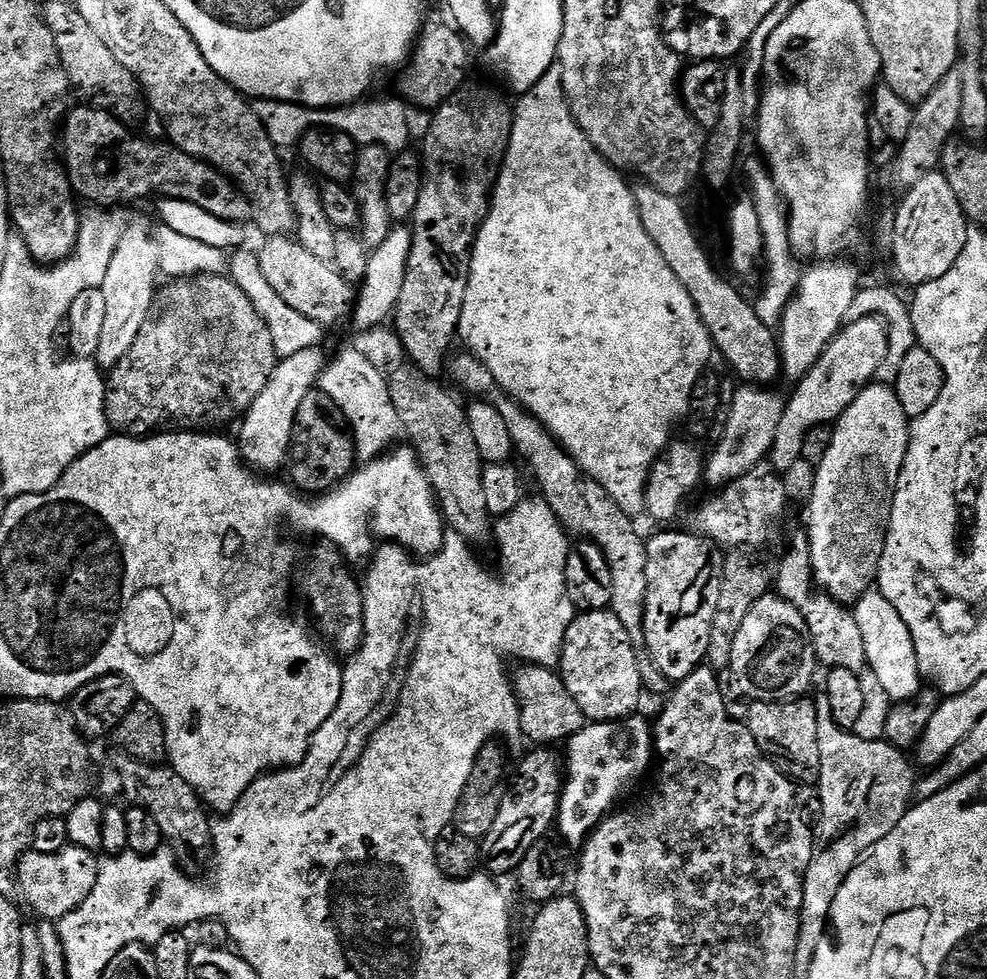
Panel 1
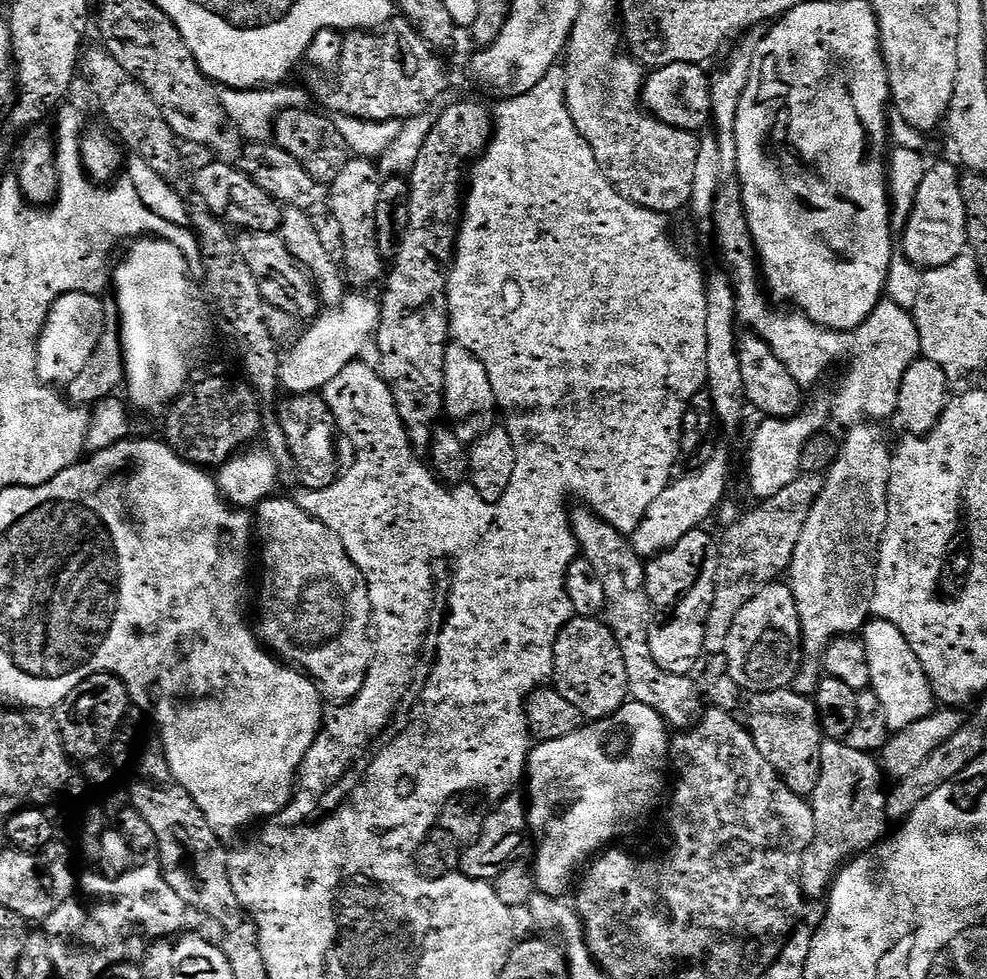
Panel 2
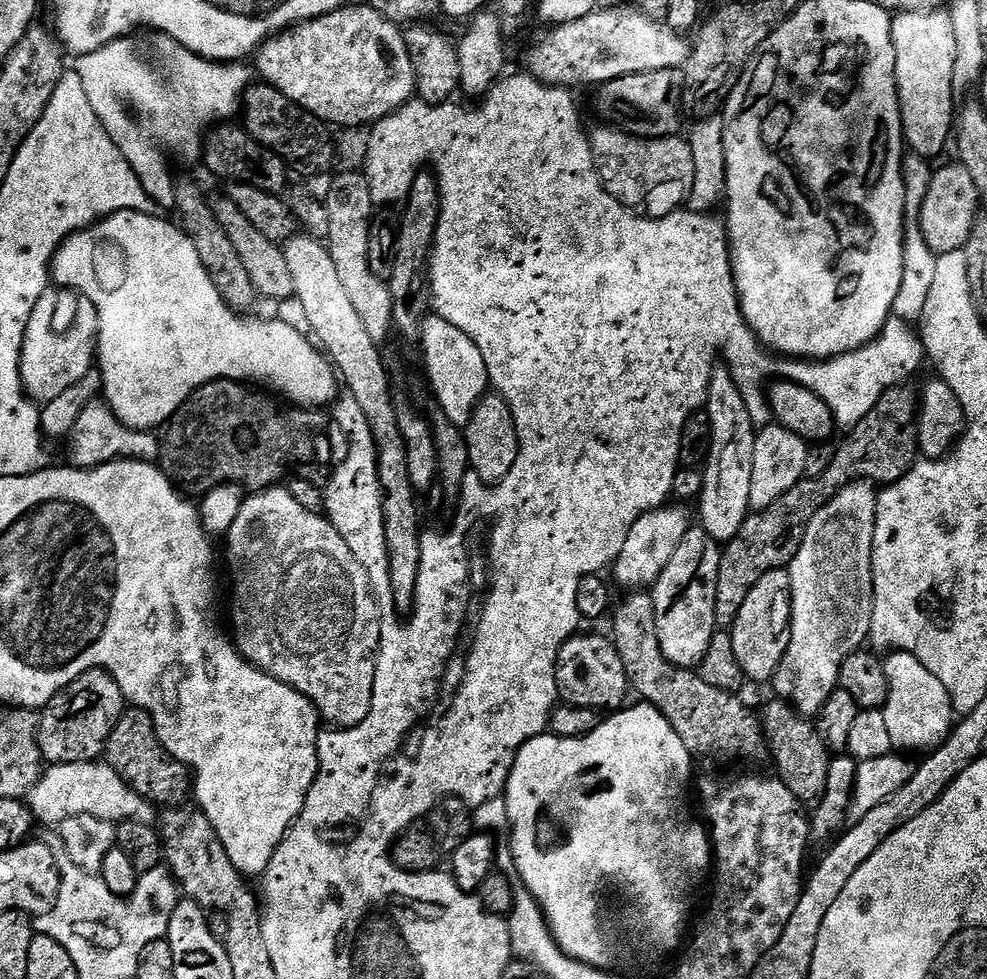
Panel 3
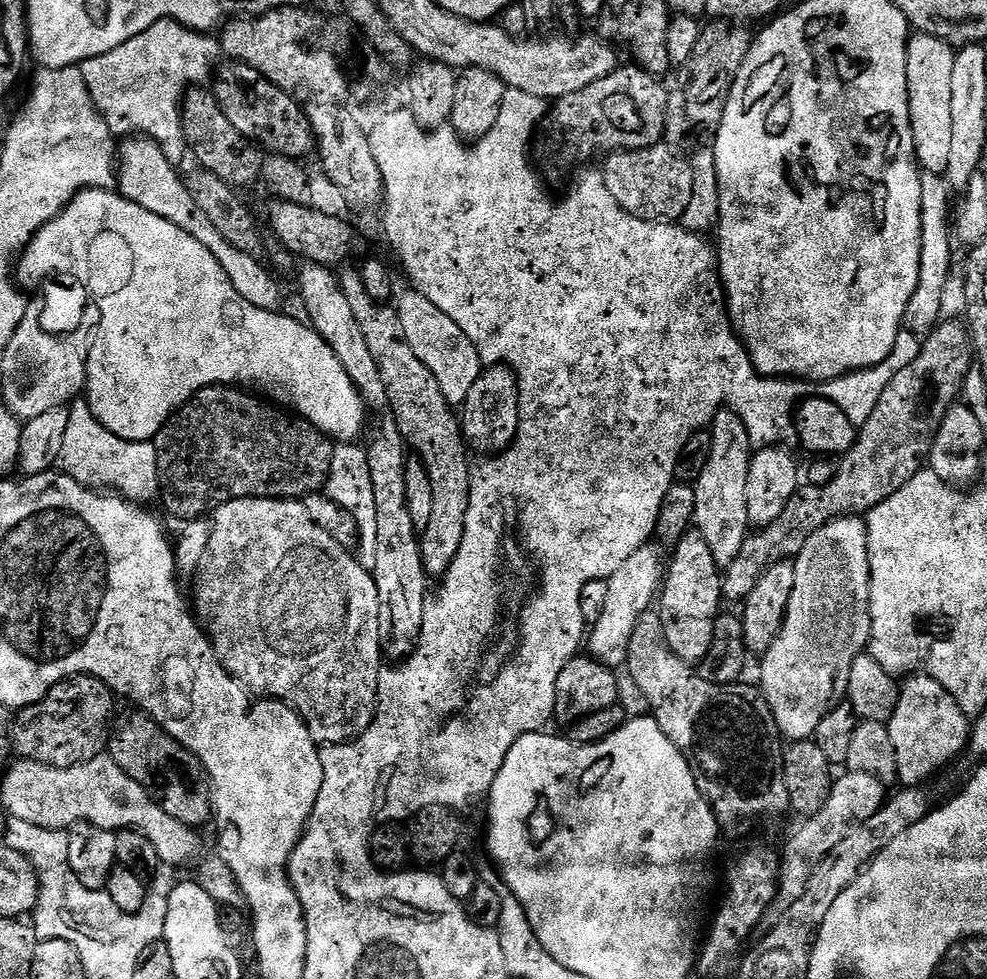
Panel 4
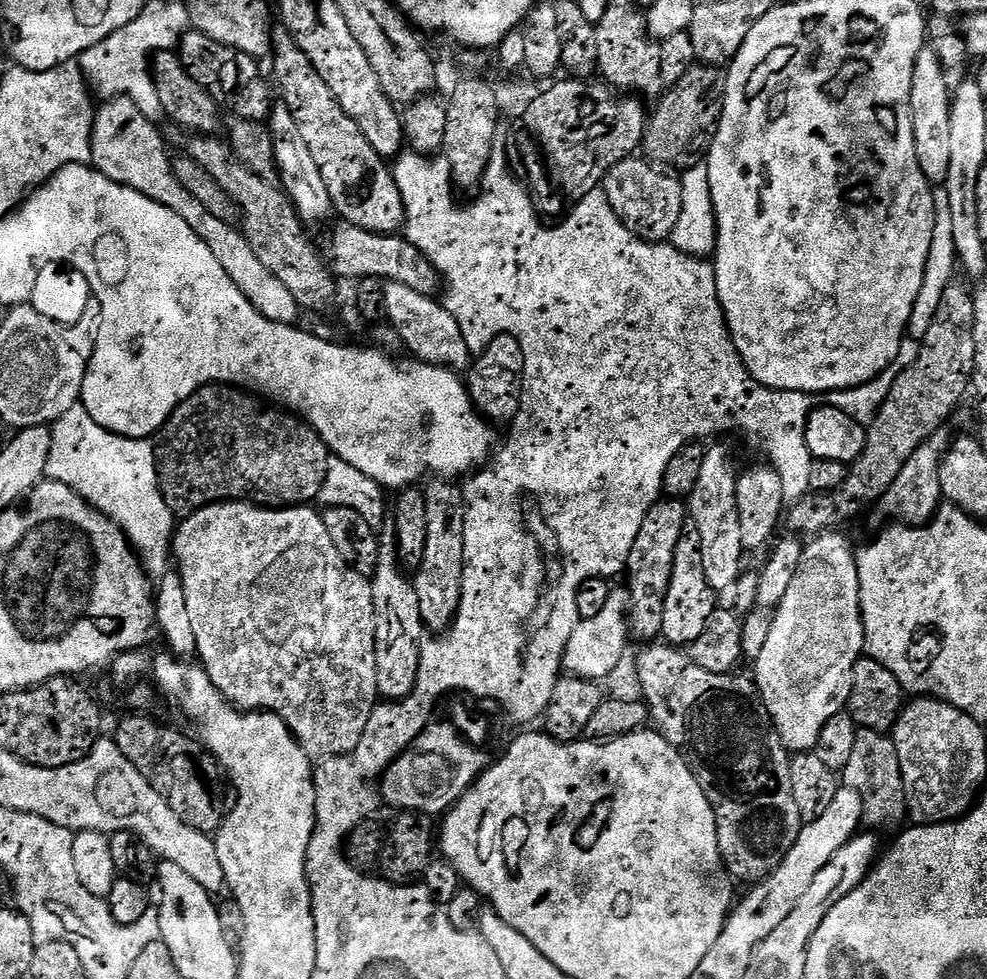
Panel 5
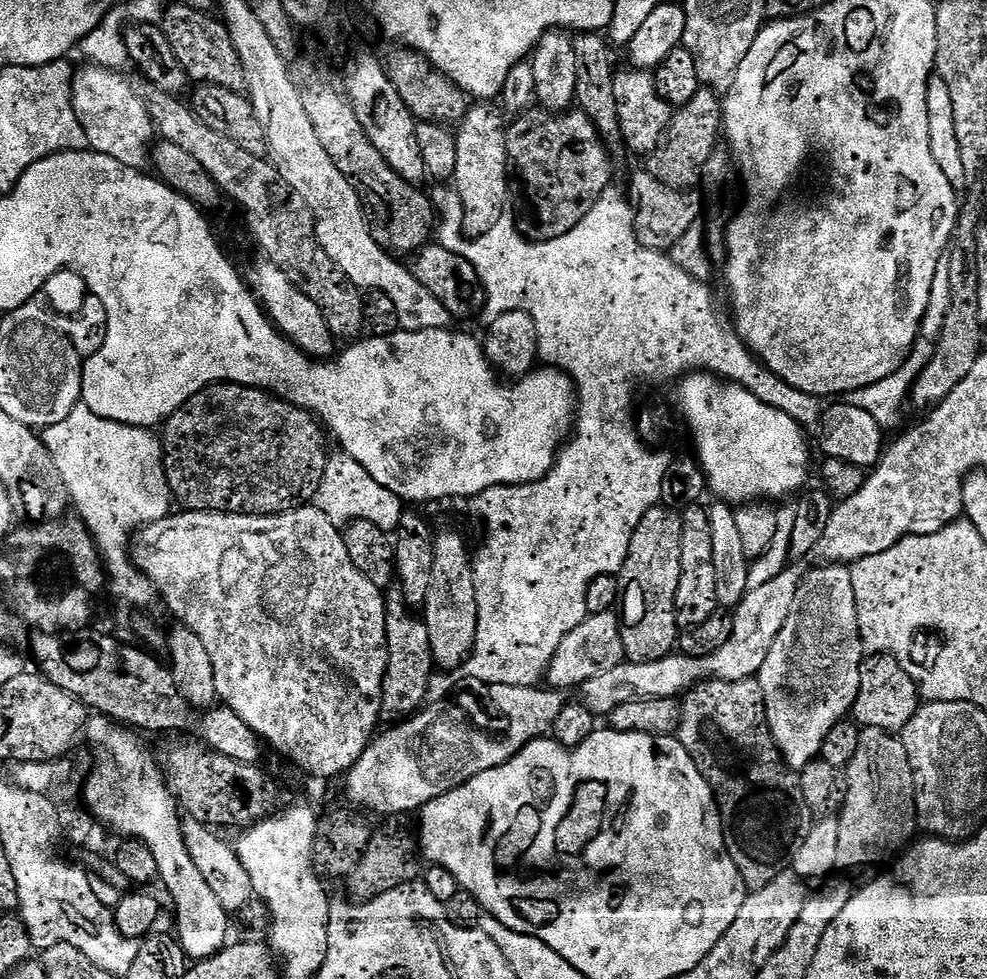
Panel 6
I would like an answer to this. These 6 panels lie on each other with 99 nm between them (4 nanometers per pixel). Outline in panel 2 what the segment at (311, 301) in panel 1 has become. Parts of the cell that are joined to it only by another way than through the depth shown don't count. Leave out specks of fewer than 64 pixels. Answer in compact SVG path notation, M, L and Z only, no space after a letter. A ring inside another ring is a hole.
M241 231L235 237L236 254L250 266L251 273L258 280L258 288L269 309L285 312L288 316L308 322L321 311L322 303L312 283L312 278L301 267L299 261L291 256L284 245L284 239L274 232ZM317 311L317 312L316 312ZM316 312L316 313L315 313Z

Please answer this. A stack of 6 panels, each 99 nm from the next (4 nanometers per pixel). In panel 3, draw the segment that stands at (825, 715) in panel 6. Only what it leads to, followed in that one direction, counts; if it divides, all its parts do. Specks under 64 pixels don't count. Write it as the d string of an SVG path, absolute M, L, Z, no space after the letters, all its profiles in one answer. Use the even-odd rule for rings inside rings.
M871 483L847 484L836 493L810 522L798 554L787 569L792 579L792 633L790 646L772 676L775 695L788 701L801 716L815 717L826 698L840 683L842 662L850 654L861 651L872 635L872 543L876 529L876 498L878 492Z

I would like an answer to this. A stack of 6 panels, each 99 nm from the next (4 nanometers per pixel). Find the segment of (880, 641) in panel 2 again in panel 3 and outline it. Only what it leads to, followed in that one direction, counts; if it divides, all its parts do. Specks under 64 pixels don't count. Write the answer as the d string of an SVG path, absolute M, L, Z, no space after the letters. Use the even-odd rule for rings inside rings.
M893 651L892 657L884 660L884 670L888 679L888 701L882 709L886 718L886 727L890 734L893 749L904 754L928 754L940 747L954 727L954 713L950 694L946 694L946 686L918 662L905 652Z

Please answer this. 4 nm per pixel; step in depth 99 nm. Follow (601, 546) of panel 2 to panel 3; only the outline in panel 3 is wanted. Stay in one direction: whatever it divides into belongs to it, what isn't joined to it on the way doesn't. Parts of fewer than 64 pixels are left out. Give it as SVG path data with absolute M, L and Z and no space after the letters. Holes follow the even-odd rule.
M636 590L624 600L624 604L617 603L611 613L612 632L610 639L616 645L618 654L622 658L622 666L628 675L628 682L633 693L637 697L643 698L647 703L659 710L674 726L674 734L682 738L686 750L691 752L693 757L700 756L725 756L728 760L736 760L741 756L744 760L765 759L766 745L764 743L764 726L759 715L756 716L736 697L736 694L726 690L718 690L718 686L710 686L695 671L679 668L669 662L664 657L662 650L658 646L658 630L656 629L656 619L654 618L654 606L651 595L644 590Z

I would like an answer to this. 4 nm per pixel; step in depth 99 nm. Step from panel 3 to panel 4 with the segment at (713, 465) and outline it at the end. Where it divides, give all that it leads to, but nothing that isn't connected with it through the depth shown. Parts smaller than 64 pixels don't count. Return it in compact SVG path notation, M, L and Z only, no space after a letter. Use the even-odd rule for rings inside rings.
M727 406L716 412L710 434L710 456L693 485L696 496L693 521L696 530L706 538L716 564L725 568L738 556L751 527L746 505L746 479L749 478L749 462L754 449L745 423L735 409Z

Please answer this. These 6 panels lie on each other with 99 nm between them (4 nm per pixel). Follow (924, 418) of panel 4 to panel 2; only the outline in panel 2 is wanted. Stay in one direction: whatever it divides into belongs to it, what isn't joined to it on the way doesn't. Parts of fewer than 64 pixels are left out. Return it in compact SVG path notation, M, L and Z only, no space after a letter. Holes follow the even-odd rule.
M801 475L799 480L790 482L790 486L774 494L774 498L759 501L753 512L746 513L725 530L724 540L722 536L719 541L720 569L704 639L704 650L709 657L723 653L726 638L730 638L730 626L734 626L734 618L738 618L738 610L758 595L761 588L779 581L783 577L780 575L791 569L798 538L802 538L802 526L806 526L806 518L810 518L810 510L814 510L814 502L822 494L824 481L823 475Z

